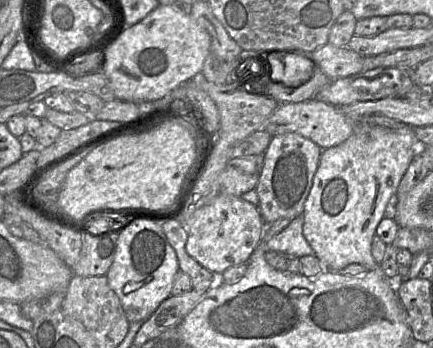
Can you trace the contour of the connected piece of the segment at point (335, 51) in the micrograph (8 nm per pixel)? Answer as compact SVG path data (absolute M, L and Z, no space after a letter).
M329 43L310 53L311 60L330 79L357 75L363 71L365 57L348 47L335 47Z

